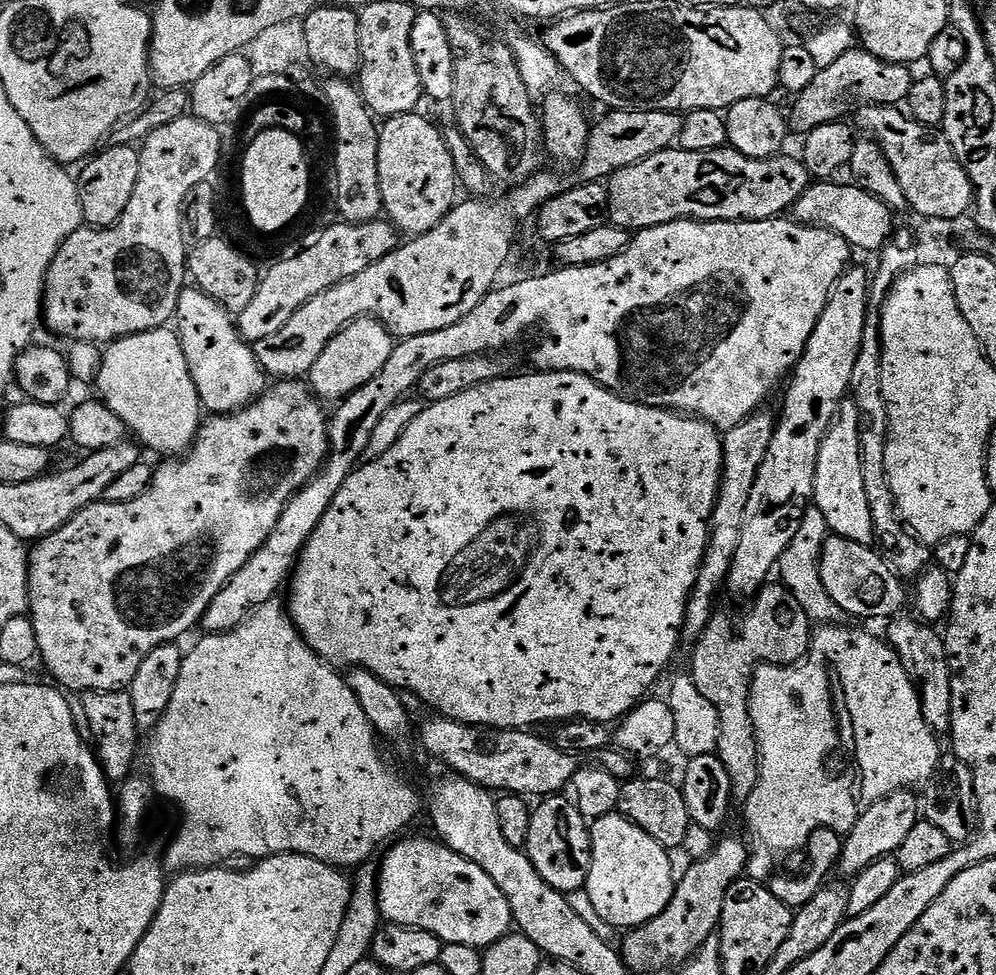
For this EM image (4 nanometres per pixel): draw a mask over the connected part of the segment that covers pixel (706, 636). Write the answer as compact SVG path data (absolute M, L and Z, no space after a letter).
M769 582L756 593L751 601L752 609L745 614L744 620L736 612L713 611L710 622L704 633L696 639L692 652L692 686L696 693L716 711L716 750L722 766L726 766L726 774L730 774L732 799L744 802L758 786L760 777L760 751L756 741L756 731L752 722L752 675L761 664L797 664L808 653L812 645L814 624L808 620L805 610L797 599L780 582Z

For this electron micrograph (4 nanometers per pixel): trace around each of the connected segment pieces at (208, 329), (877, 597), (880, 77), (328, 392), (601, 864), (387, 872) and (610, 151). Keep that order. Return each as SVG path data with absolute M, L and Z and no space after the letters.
M188 286L180 293L174 328L186 354L186 366L198 390L203 411L208 414L236 412L252 404L269 387L270 380L260 367L253 345L240 334L233 313L198 287Z
M829 535L821 547L820 572L826 593L840 607L841 613L876 620L879 616L895 617L903 609L900 607L904 604L905 585L875 547Z
M856 46L851 52L841 56L832 66L820 70L814 82L810 82L810 86L806 86L806 90L802 90L795 97L796 105L793 106L792 112L790 108L791 131L806 134L818 126L826 126L835 120L843 121L847 117L844 115L848 111L851 113L857 106L903 105L910 94L910 86L914 79L912 72L911 67L879 60L874 58L874 54Z
M365 318L356 320L352 324L347 324L322 350L318 362L309 370L306 383L313 393L321 401L339 402L346 399L354 390L366 386L382 366L390 359L394 337L381 320Z
M613 814L604 816L601 820L593 820L590 824L592 834L592 861L586 890L590 894L590 901L603 918L614 930L631 930L641 928L650 923L670 902L676 889L677 873L672 873L672 860L669 849L663 848L646 830L636 824L631 824L625 816Z
M439 839L432 840L404 840L401 844L393 843L391 847L383 853L384 861L378 864L378 883L380 885L380 915L389 925L399 926L402 928L417 928L418 930L426 930L430 934L434 934L444 944L461 944L462 946L474 946L481 950L489 948L494 942L498 942L503 936L509 935L513 931L512 911L510 910L510 902L506 900L506 895L502 894L502 890L491 881L489 874L486 874L482 867L476 866L474 862L467 861L466 858L460 857L454 850L440 842Z
M642 110L641 112L609 111L600 121L595 121L588 134L588 145L584 159L578 165L580 180L584 182L604 182L615 172L626 166L634 166L654 154L673 147L680 139L684 116L679 112L662 110Z

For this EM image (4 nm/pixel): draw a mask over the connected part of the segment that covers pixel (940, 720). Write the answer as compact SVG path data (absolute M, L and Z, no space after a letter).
M905 614L889 619L886 639L888 644L896 651L902 662L902 670L912 680L916 692L920 696L920 713L926 718L926 726L930 726L937 734L948 734L952 731L952 695L950 694L950 666L946 658L946 646L943 635L935 632L935 627L921 622L919 619L911 620Z

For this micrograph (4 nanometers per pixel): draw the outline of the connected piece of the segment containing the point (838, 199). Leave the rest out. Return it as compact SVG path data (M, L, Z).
M837 182L809 183L806 194L790 209L791 219L798 224L809 224L812 228L825 228L851 244L853 249L864 252L879 253L880 249L892 239L894 223L893 209L886 206L874 194L862 190L855 182L836 184Z

